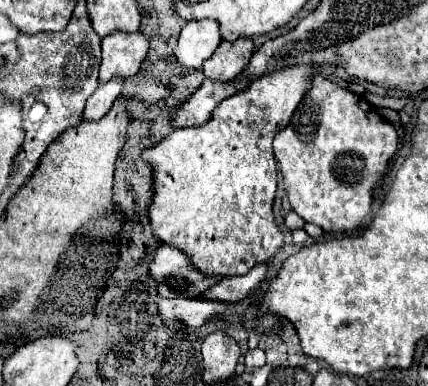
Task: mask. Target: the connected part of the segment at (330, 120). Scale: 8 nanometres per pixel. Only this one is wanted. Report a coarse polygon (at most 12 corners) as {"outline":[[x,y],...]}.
{"outline":[[312,73],[274,139],[292,209],[356,229],[398,151],[360,95]]}

